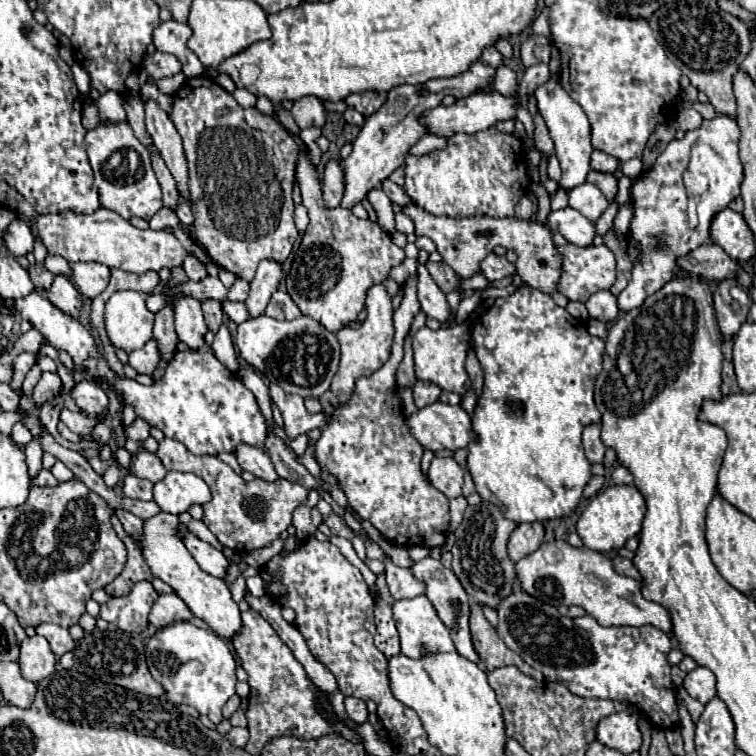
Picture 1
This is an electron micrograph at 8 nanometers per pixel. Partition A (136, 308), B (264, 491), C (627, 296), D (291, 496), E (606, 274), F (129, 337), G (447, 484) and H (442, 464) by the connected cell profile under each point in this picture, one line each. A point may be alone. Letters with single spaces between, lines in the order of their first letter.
A F
B D
C
E
G H

